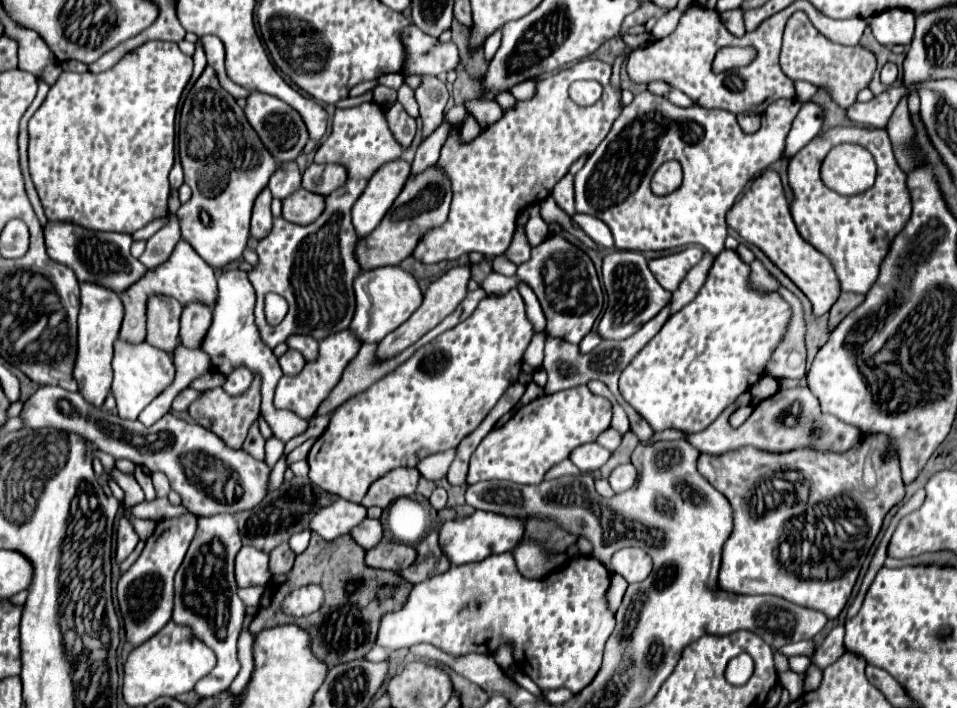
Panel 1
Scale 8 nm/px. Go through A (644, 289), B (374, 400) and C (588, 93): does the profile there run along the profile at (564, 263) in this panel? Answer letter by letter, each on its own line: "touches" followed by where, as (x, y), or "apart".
A: touches (598, 319)
B: touches (502, 293)
C: apart

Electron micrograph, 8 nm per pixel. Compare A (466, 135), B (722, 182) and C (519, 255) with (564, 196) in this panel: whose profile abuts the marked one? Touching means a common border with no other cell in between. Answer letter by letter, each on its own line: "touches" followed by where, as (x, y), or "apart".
A: apart
B: touches (574, 194)
C: apart

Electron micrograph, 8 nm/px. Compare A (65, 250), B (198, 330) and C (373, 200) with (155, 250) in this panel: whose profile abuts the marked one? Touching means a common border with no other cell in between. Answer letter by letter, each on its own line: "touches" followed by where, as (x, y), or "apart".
A: touches (142, 263)
B: apart
C: apart

